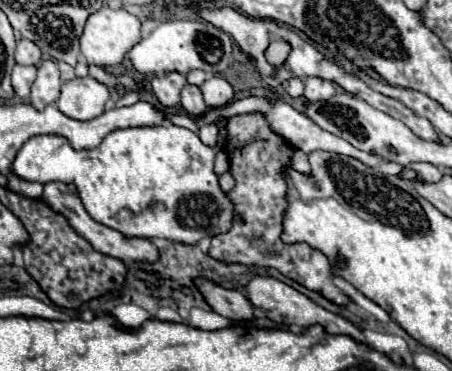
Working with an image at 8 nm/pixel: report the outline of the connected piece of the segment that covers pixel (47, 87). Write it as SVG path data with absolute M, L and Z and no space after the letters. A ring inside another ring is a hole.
M43 60L37 68L37 78L31 86L31 106L35 110L43 110L47 104L53 104L59 98L61 78L59 68L53 60Z

